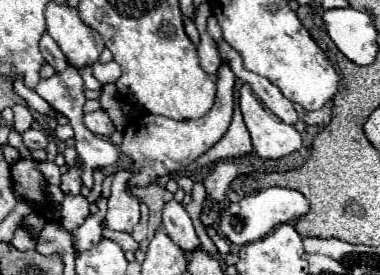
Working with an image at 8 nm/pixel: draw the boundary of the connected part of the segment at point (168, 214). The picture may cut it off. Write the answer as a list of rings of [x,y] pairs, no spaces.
[[[167,201],[163,205],[163,227],[167,231],[167,235],[185,251],[193,251],[199,247],[199,239],[195,235],[195,229],[193,229],[193,223],[185,211],[185,207],[177,201]]]

